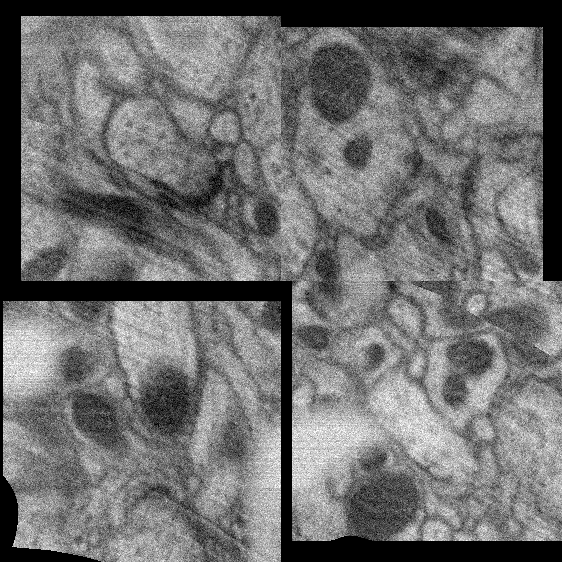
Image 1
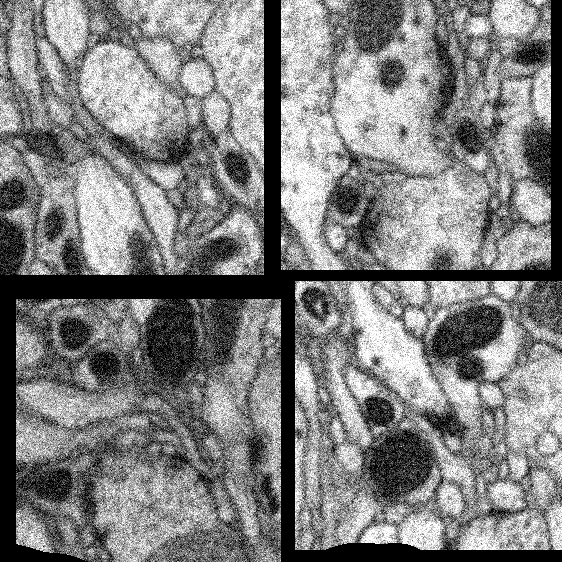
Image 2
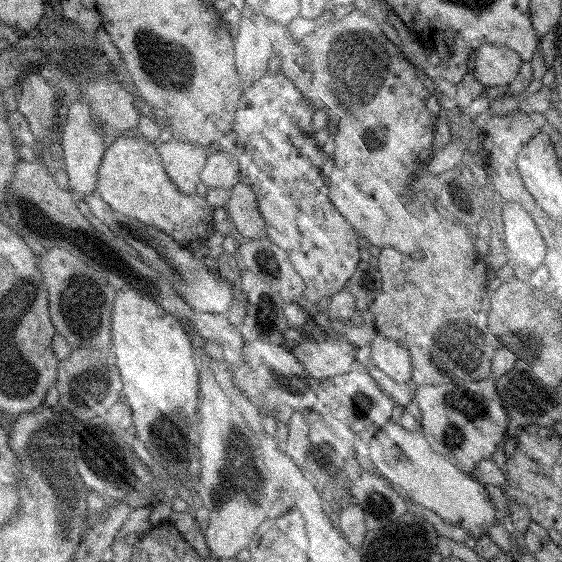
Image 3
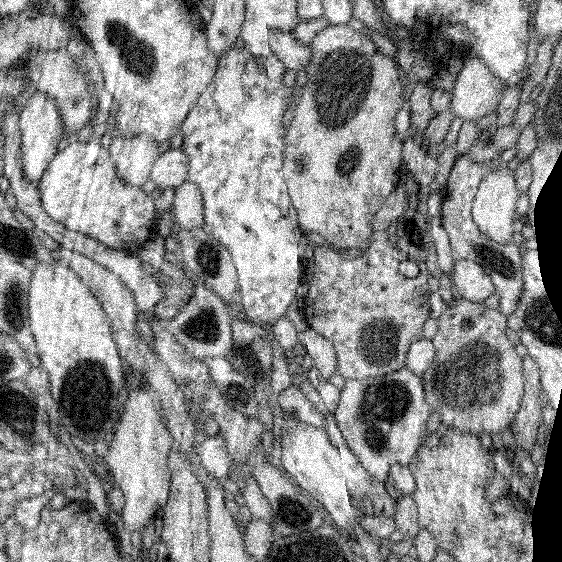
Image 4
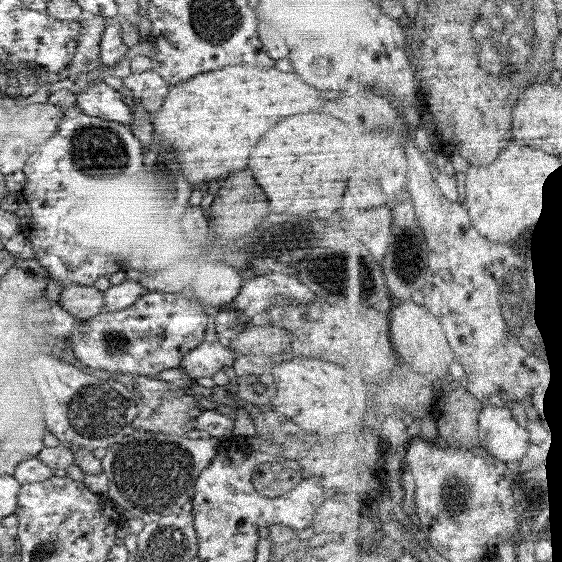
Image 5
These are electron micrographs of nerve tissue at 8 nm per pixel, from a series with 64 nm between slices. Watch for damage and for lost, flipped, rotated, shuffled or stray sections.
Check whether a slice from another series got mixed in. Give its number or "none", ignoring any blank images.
5

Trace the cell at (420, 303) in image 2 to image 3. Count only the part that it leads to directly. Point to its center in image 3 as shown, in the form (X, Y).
(388, 355)

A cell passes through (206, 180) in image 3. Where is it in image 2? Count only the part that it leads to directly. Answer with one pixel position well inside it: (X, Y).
(198, 79)

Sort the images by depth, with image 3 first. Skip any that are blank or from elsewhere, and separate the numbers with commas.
3, 1, 4, 2

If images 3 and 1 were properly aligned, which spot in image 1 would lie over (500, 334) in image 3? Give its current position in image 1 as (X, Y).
(499, 311)

